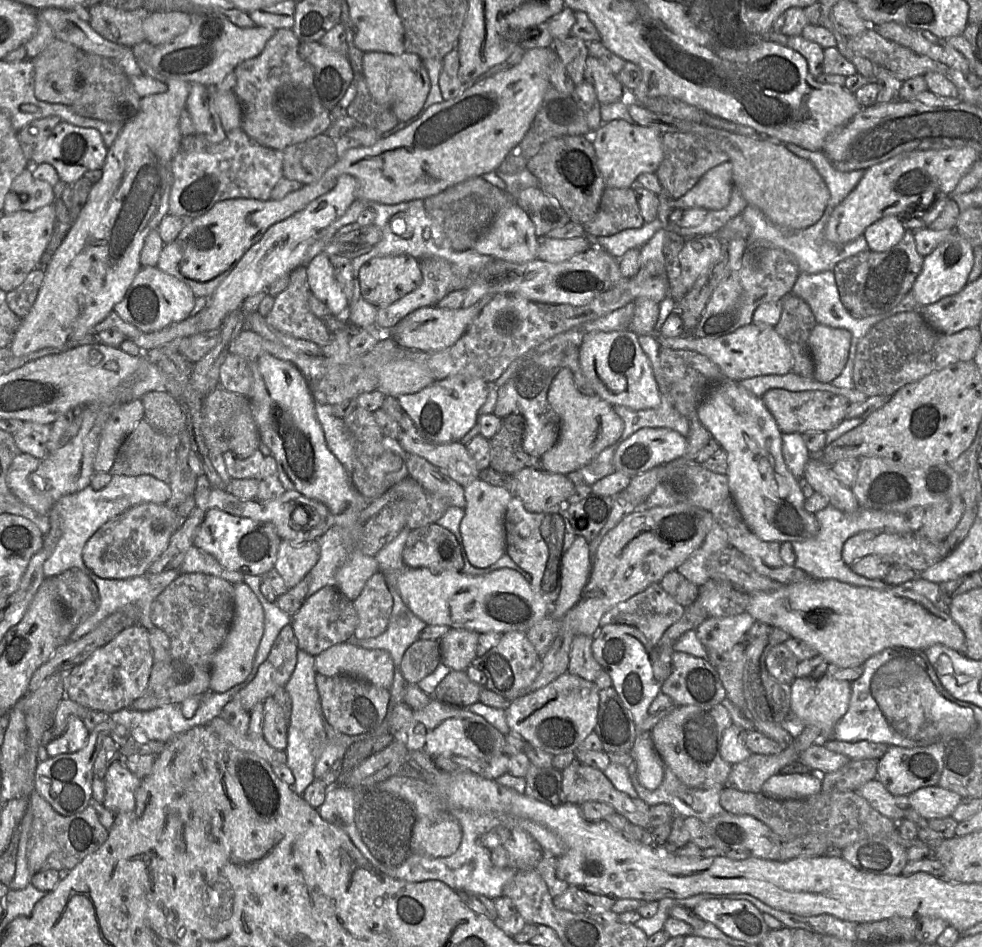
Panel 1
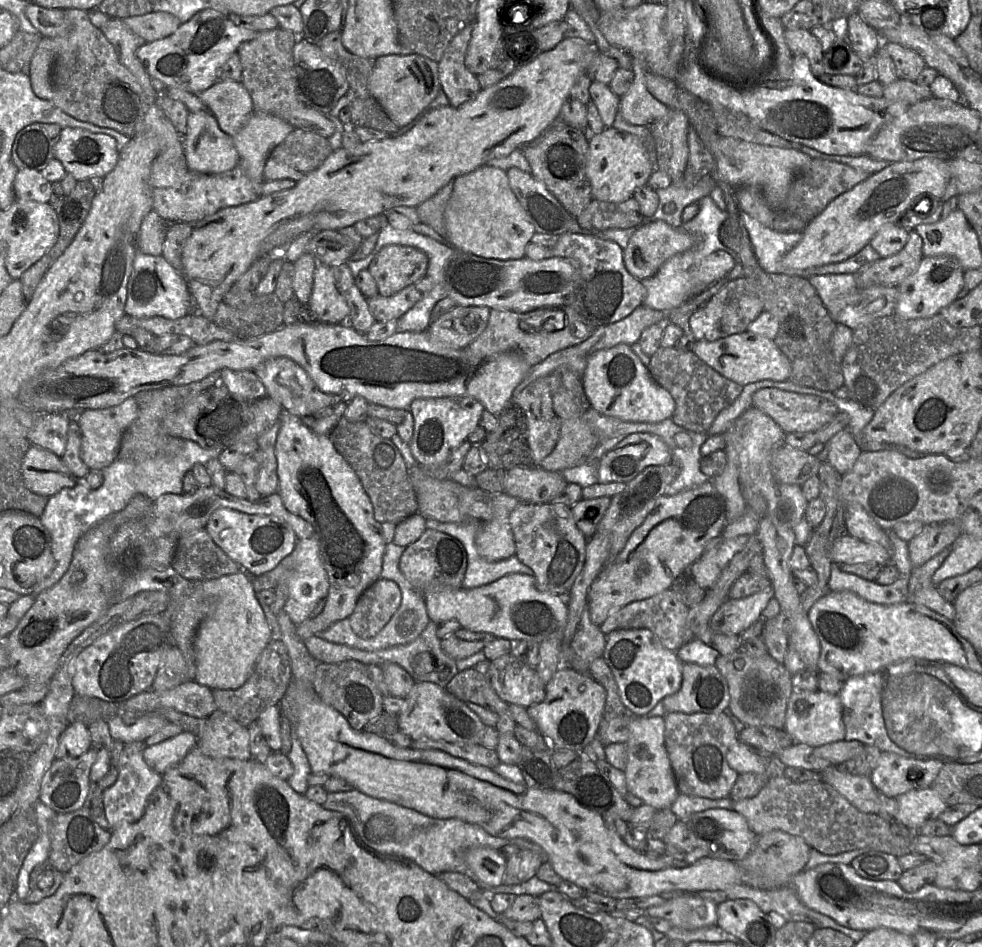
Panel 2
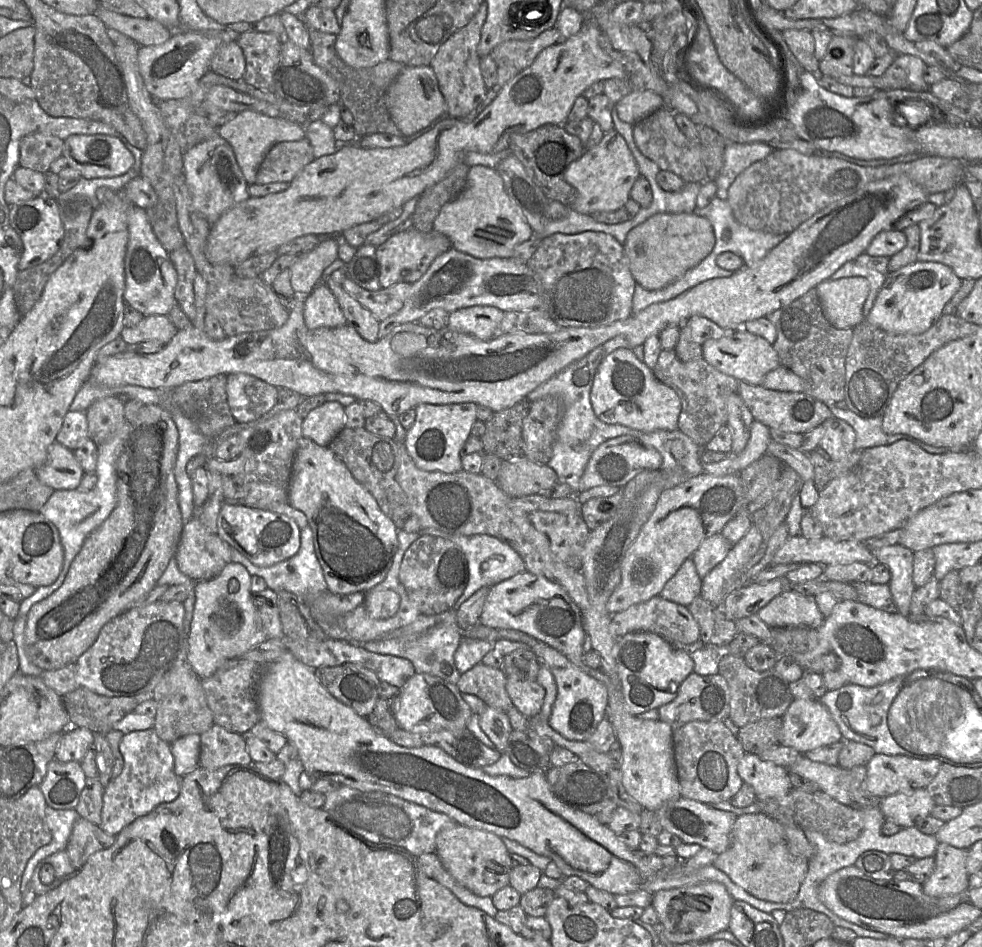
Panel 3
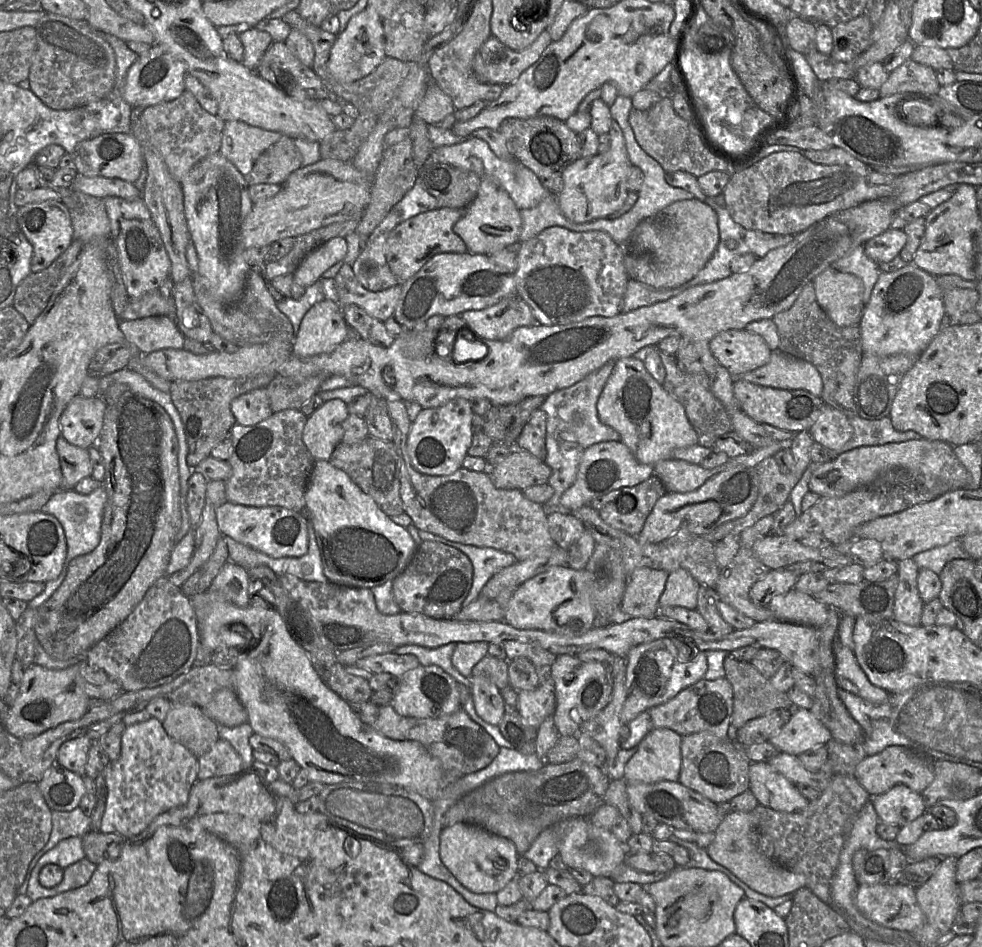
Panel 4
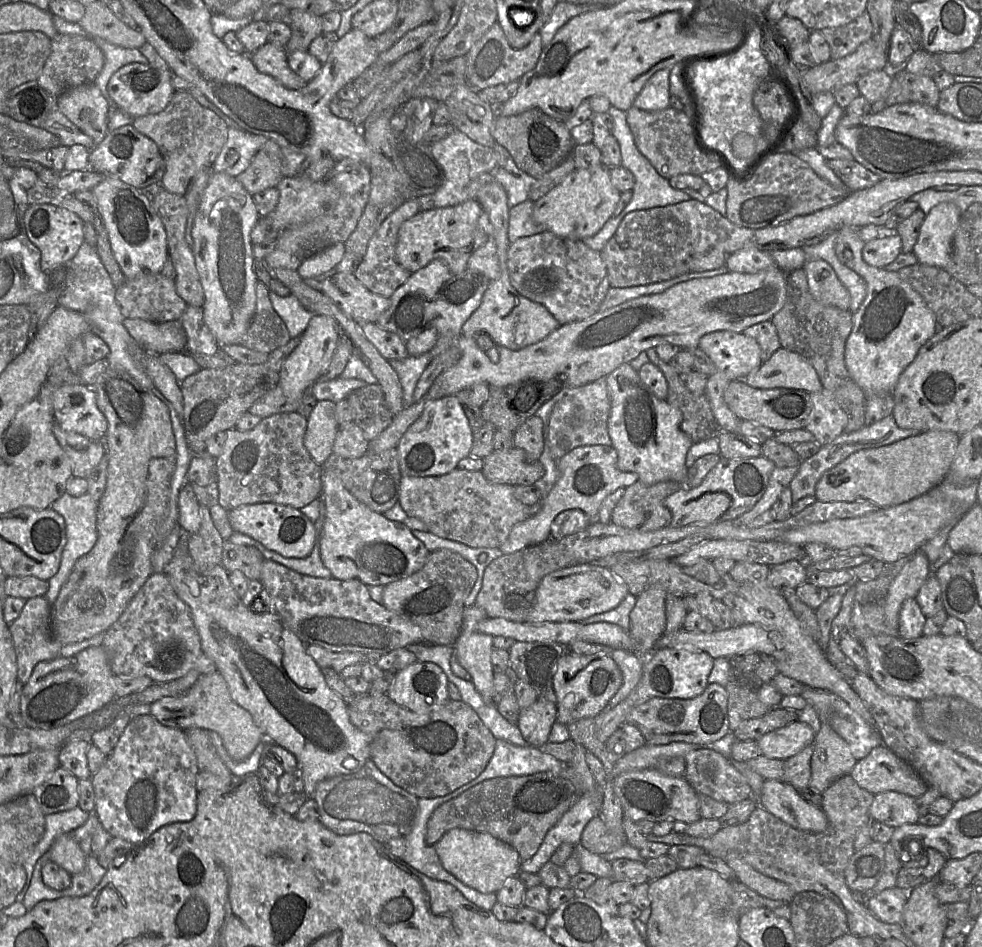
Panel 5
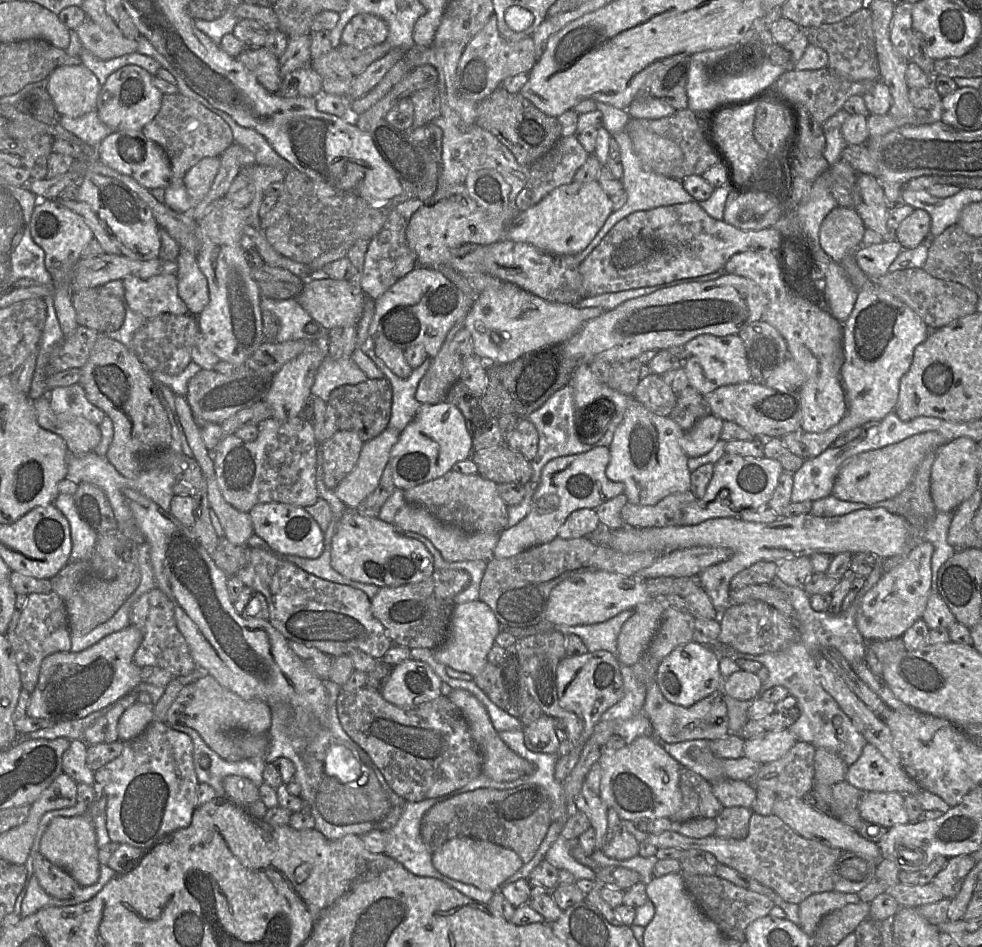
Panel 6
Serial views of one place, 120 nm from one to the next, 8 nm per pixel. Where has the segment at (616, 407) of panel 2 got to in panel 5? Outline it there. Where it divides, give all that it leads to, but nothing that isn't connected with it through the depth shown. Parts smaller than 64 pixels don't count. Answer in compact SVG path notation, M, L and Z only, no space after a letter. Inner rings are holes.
M629 363L616 368L606 381L611 402L608 433L618 454L618 469L638 474L645 485L664 481L685 484L688 473L685 460L693 442L681 430L681 411L657 398Z

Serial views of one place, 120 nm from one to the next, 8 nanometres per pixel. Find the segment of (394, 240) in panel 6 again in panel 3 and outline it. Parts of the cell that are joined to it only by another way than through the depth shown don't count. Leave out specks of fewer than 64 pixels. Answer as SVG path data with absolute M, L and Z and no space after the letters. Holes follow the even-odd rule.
M363 244L346 264L347 276L357 285L370 291L380 290L380 266L376 257L377 247Z

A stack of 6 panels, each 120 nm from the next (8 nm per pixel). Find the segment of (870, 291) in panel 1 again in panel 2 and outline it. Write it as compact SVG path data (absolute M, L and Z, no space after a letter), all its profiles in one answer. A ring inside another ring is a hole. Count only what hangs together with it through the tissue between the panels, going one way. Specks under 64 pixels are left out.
M909 230L908 239L896 254L866 263L854 273L857 287L865 289L873 285L897 287L919 266L923 256L923 241L914 230Z

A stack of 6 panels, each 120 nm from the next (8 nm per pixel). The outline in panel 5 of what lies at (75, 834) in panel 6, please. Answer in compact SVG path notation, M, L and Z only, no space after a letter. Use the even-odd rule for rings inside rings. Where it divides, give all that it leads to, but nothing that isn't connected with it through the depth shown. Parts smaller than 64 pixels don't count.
M72 833L60 835L50 847L49 860L65 869L71 876L82 872L87 856L73 838Z

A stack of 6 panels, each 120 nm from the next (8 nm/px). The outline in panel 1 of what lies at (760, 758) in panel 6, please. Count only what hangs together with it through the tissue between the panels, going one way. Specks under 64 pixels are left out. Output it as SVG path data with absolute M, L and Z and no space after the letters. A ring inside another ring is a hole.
M825 674L819 679L810 677L795 678L791 683L791 715L804 726L815 726L821 731L821 738L833 739L833 731L839 720L849 708L851 683L838 680Z

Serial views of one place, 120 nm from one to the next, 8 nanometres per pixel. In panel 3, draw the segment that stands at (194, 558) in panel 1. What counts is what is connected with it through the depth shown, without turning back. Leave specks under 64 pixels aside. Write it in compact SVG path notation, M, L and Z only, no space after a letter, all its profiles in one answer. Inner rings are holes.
M194 517L183 525L174 558L178 569L189 578L208 580L231 563L230 545L207 532Z

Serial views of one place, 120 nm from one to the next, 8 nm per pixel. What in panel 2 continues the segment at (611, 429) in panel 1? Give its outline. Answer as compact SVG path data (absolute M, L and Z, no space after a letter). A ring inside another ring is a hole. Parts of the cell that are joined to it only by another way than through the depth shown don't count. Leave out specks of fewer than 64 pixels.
M564 387L552 397L553 409L561 420L560 437L554 450L539 465L540 468L562 473L585 461L598 444L593 428L584 420L572 394Z

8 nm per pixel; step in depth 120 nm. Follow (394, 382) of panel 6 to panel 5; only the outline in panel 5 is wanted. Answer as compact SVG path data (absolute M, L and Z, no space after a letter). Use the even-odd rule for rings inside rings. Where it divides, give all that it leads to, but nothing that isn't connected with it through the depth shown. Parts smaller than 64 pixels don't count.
M426 352L419 356L409 355L401 360L388 360L391 367L398 375L403 392L404 407L408 407L415 403L413 393L416 384L432 359L432 353Z

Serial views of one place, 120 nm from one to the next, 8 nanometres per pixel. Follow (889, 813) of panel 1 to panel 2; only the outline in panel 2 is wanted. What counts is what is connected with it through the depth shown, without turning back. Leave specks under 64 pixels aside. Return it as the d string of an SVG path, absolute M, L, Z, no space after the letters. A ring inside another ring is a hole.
M830 765L819 772L819 779L835 788L858 810L878 813L879 791L869 776L844 773L836 765Z

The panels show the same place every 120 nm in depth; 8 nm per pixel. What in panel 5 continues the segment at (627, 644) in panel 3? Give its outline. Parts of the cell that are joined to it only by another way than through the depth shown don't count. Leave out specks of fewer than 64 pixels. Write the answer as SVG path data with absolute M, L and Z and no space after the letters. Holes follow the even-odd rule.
M660 647L643 658L642 677L630 694L611 710L603 710L595 717L595 737L606 742L624 723L628 713L650 698L690 699L702 694L709 684L708 677L714 659L708 653L692 647Z

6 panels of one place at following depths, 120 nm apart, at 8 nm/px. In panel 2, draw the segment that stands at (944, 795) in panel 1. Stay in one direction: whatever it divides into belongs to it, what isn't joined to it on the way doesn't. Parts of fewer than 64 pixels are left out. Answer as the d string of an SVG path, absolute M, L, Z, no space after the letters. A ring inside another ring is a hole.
M931 786L914 789L896 797L898 811L896 820L912 830L918 830L925 822L937 819L948 807Z

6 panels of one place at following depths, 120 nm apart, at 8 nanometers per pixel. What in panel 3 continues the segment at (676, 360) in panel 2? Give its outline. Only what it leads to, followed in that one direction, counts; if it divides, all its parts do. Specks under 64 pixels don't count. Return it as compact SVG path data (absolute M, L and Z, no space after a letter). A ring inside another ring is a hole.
M674 349L664 350L652 369L654 376L663 384L671 387L681 400L681 412L678 417L678 429L705 446L728 421L725 396L728 392L738 393L739 381L726 375L707 363L704 359L687 362L680 361Z

